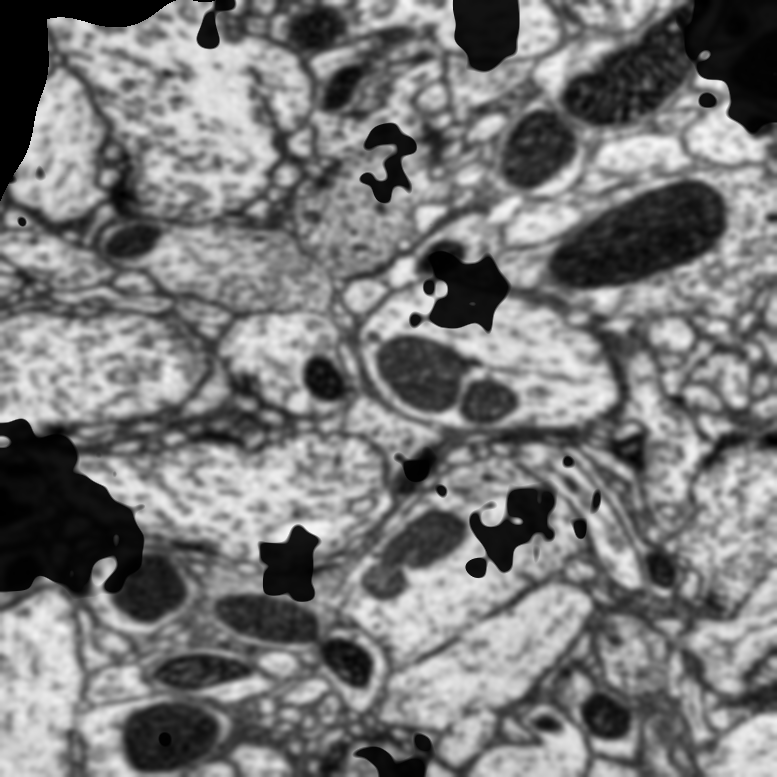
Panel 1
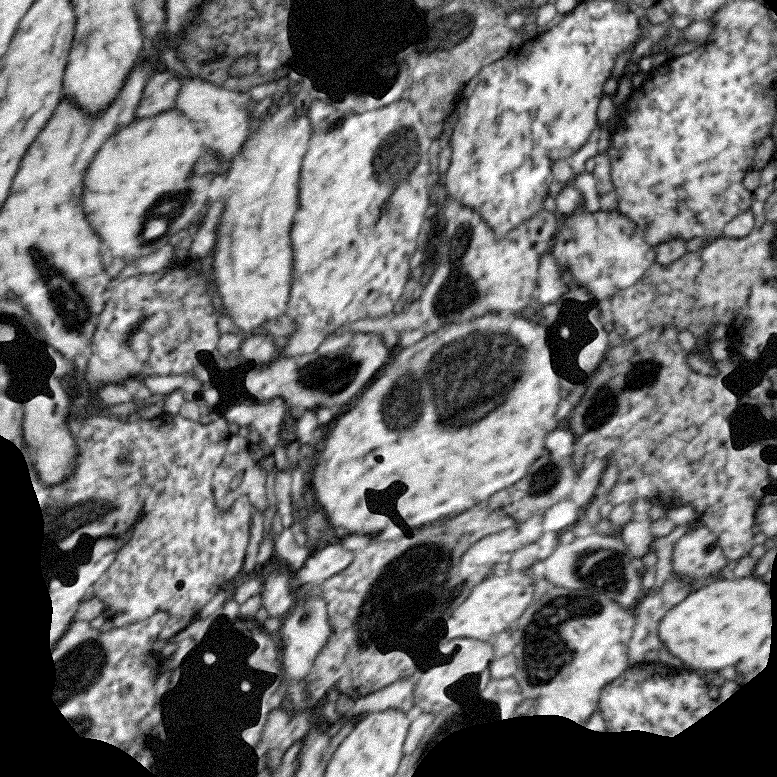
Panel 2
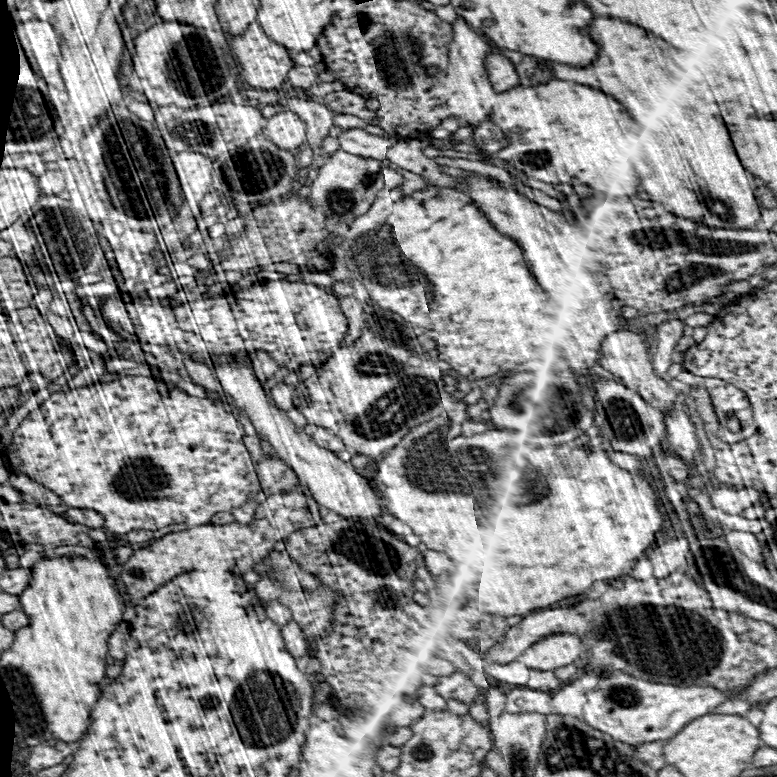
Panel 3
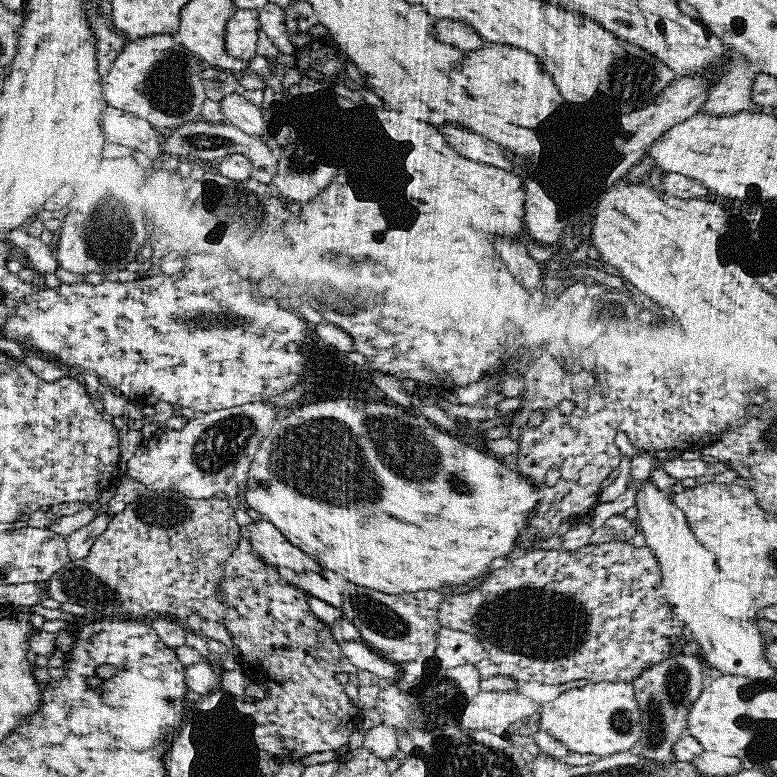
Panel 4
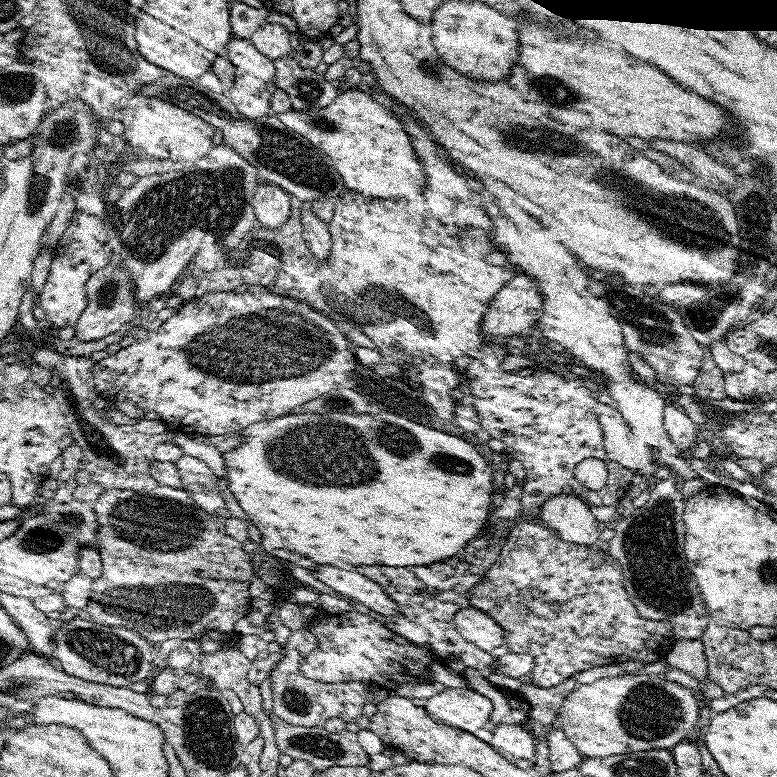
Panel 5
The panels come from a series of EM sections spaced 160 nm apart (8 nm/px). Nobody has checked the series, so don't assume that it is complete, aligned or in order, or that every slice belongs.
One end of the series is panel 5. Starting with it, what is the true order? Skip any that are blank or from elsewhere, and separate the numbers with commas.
5, 4, 1, 2, 3

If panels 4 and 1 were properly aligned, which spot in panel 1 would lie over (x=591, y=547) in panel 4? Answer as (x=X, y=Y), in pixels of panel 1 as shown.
(x=691, y=320)

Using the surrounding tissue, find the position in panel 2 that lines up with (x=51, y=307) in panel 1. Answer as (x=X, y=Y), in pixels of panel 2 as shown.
(x=760, y=168)

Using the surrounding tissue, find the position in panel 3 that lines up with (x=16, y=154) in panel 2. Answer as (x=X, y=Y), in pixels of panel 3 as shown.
(x=629, y=17)

